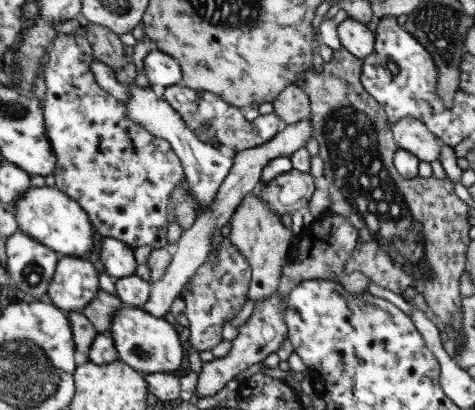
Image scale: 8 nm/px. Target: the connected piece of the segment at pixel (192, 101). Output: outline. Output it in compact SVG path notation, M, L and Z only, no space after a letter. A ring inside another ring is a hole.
M180 84L171 85L159 91L163 99L168 102L168 105L176 111L181 120L192 131L199 130L201 125L207 124L209 134L212 135L210 137L210 145L214 141L217 141L218 145L226 145L234 153L270 141L270 138L281 127L280 118L274 112L264 115L258 114L252 121L247 121L243 116L242 109L228 105L220 95L216 95L210 91L193 90Z

